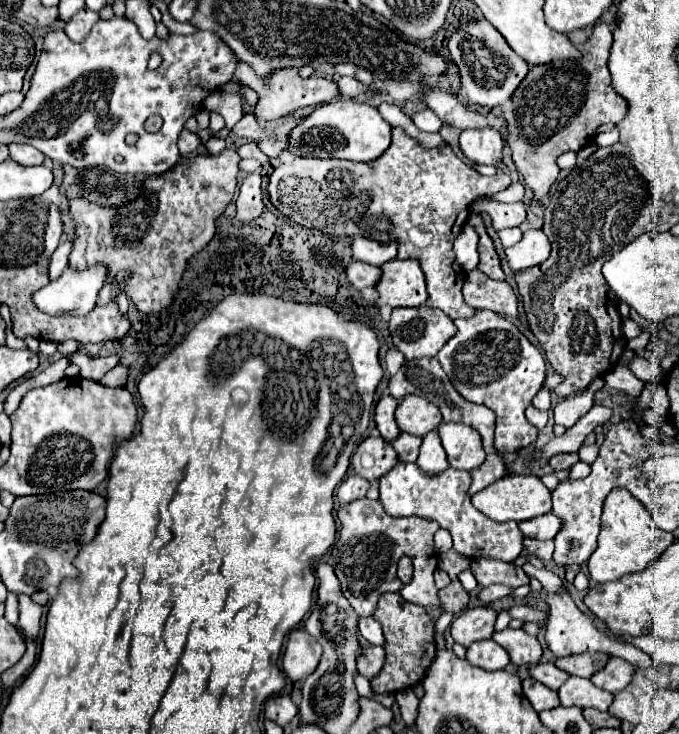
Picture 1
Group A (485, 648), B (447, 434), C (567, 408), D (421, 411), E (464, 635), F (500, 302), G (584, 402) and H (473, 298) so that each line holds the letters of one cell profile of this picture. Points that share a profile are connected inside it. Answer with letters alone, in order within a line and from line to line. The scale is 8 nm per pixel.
A
B
C G
D
E
F H

